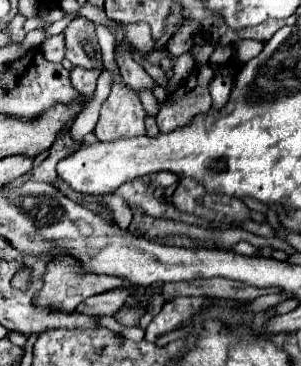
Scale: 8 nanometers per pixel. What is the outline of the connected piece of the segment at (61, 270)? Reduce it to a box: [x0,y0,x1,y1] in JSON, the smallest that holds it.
[38,257,128,311]

